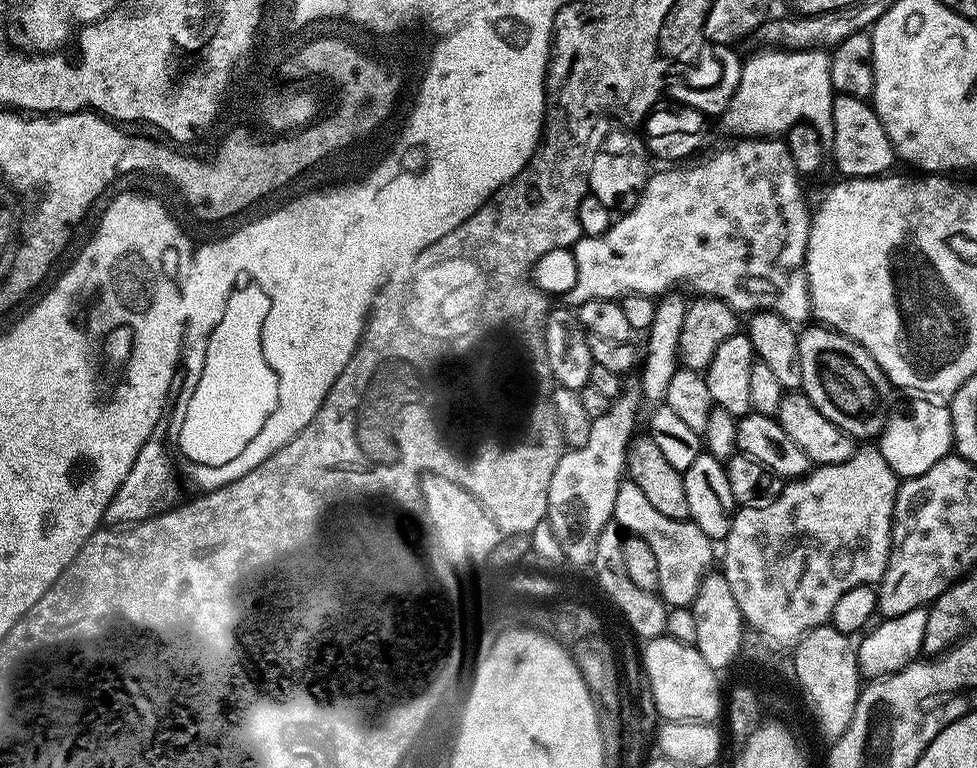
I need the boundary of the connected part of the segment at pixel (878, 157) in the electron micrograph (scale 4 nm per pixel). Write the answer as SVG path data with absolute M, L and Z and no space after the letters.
M843 95L832 97L834 138L830 141L830 156L836 159L836 168L844 178L883 176L889 171L892 160L897 159L890 138L867 99Z

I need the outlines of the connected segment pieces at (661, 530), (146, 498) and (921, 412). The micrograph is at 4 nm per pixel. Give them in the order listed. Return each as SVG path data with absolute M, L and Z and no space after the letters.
M627 478L621 480L618 498L614 498L612 519L625 533L642 538L649 543L650 550L654 550L654 558L658 561L659 599L672 608L691 606L696 601L701 582L709 575L714 541L702 534L691 520L666 518L666 514L654 510L646 494L642 494L642 490Z
M153 434L142 446L142 450L138 450L138 458L134 458L134 466L130 466L130 474L126 474L110 506L106 506L102 517L103 523L108 526L139 524L141 520L148 520L157 512L165 511L169 506L177 503L176 480L178 481L178 472L174 467L174 460L165 437Z
M908 398L905 404L891 409L884 431L878 437L878 447L882 458L896 472L897 477L907 478L926 474L934 462L953 451L952 413L940 402L928 398Z

